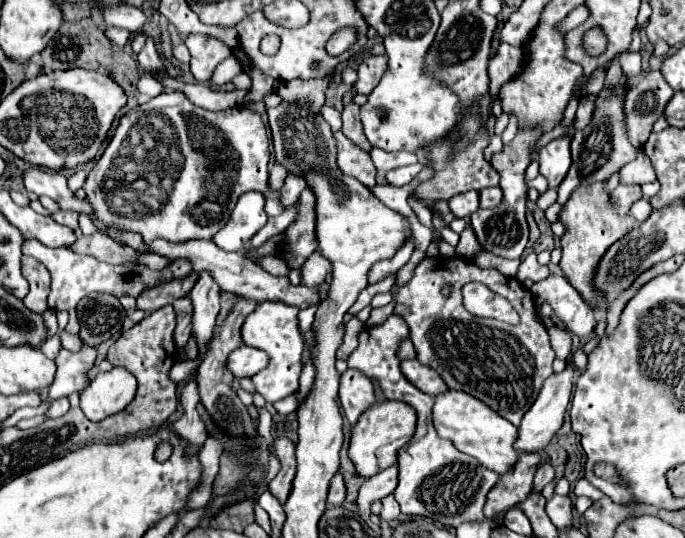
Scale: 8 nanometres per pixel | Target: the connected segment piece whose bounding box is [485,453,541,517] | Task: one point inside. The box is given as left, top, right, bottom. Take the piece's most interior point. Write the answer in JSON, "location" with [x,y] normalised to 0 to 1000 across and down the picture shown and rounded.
{"location":[749,905]}

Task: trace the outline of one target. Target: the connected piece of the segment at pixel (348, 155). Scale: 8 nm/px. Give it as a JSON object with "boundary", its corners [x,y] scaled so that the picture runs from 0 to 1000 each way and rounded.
{"boundary":[[[498,243],[489,247],[492,258],[492,299],[495,310],[521,329],[527,340],[533,340],[536,348],[545,348],[550,336],[550,314],[542,299],[542,292],[536,288],[536,281],[530,281],[527,273],[521,273],[515,262],[509,262]]]}

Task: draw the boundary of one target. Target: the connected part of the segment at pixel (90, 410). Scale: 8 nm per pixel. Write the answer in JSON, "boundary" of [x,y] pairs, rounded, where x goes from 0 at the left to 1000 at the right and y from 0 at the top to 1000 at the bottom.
{"boundary":[[[165,682],[156,693],[142,693],[118,730],[118,760],[130,783],[147,783],[180,764],[197,738],[197,723],[197,701],[182,682]]]}

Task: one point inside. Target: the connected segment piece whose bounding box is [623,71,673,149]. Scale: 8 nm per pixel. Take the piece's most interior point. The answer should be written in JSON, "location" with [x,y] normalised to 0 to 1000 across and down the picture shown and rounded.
{"location":[937,197]}

